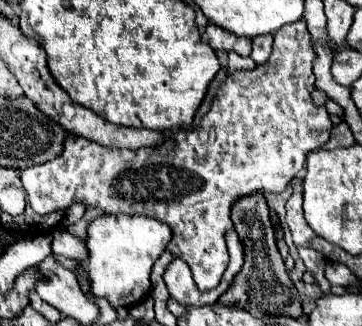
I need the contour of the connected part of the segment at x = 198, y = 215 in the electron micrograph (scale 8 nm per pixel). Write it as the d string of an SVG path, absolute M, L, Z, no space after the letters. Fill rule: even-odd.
M298 20L298 22L286 24L284 28L280 28L276 32L274 44L272 44L272 54L270 54L266 64L258 64L254 70L238 70L238 72L232 72L232 74L226 76L226 80L222 82L222 86L218 88L218 92L216 92L216 96L212 100L210 110L204 114L202 122L196 128L190 128L190 130L184 132L184 140L178 140L178 130L176 130L162 144L156 144L152 148L118 150L118 148L104 148L104 146L88 142L86 138L80 138L80 136L72 136L72 140L68 140L68 144L64 144L62 156L58 156L56 160L46 162L46 164L22 170L22 184L24 184L24 190L28 192L28 202L30 202L32 210L36 214L50 214L50 212L56 212L56 210L64 210L64 208L68 208L74 202L84 202L86 206L96 206L96 208L104 210L106 214L144 214L144 216L156 218L156 220L160 220L160 222L164 222L164 224L168 224L172 228L174 238L172 238L172 242L168 244L166 250L174 252L178 258L182 258L190 266L192 276L196 280L196 286L200 290L216 288L216 284L220 282L220 278L222 278L226 266L228 266L228 248L226 248L226 242L224 242L224 232L228 228L232 228L232 220L230 220L232 202L226 202L226 200L234 200L236 196L244 196L248 192L258 192L258 190L260 192L284 192L286 186L290 184L290 180L304 168L306 154L312 152L312 150L322 148L328 142L328 138L330 138L330 130L332 130L330 114L326 112L324 106L316 106L312 102L312 92L316 90L316 76L314 76L314 70L312 70L314 58L316 58L316 54L314 54L314 48L312 48L312 40L310 40L306 22Z

